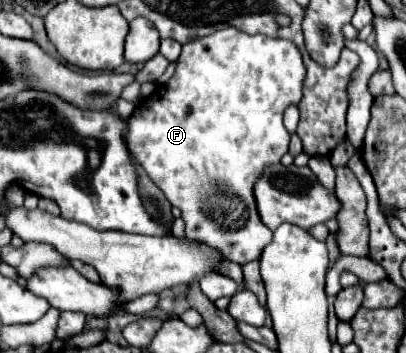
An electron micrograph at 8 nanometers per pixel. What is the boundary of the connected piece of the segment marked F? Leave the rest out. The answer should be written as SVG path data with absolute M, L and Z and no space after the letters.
M226 28L226 30L218 30L210 36L204 36L204 38L198 38L198 40L192 40L190 44L184 44L182 46L182 54L178 58L178 64L176 64L176 72L174 76L158 86L148 98L144 98L134 114L130 116L130 152L132 156L140 162L140 166L146 170L146 174L154 180L154 184L158 184L158 188L162 188L162 192L166 194L168 202L172 206L178 206L180 212L182 212L182 220L186 224L186 236L190 236L190 240L198 240L210 248L216 248L222 252L224 258L236 262L236 264L246 264L250 260L258 260L260 254L262 254L262 248L272 240L272 232L262 224L260 216L258 216L258 210L256 210L256 200L254 200L254 194L252 194L252 188L254 188L254 182L258 180L258 176L262 174L264 166L268 164L278 164L280 158L288 152L288 142L290 142L290 134L286 132L286 128L282 126L282 116L284 116L284 110L290 106L290 104L298 104L302 100L302 84L304 84L304 78L306 78L306 66L302 62L302 56L300 56L300 50L290 42L290 40L282 40L282 38L270 38L270 36L262 36L262 34L256 34L256 36L250 36L250 34L244 34L236 28Z

